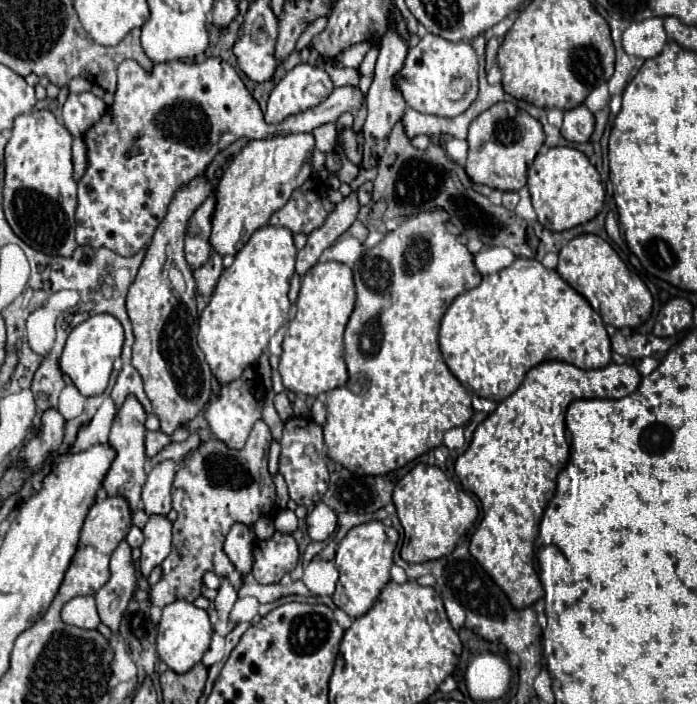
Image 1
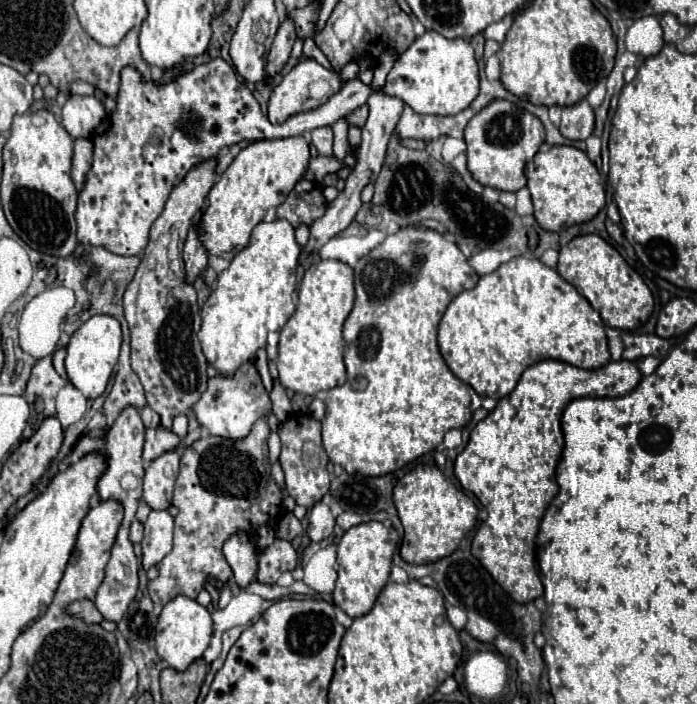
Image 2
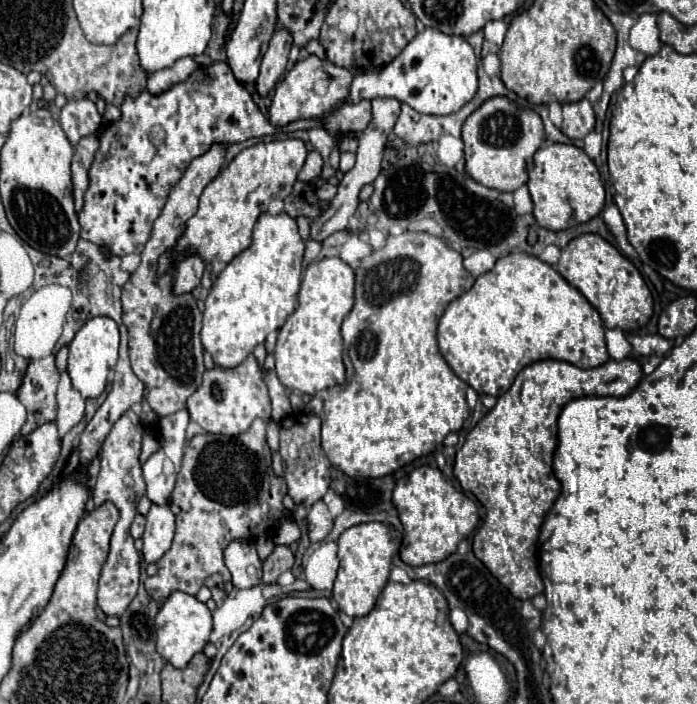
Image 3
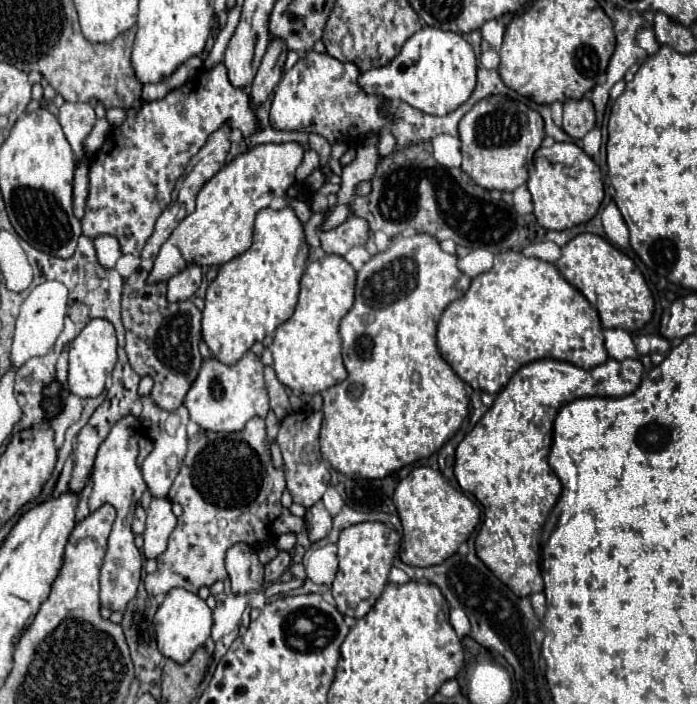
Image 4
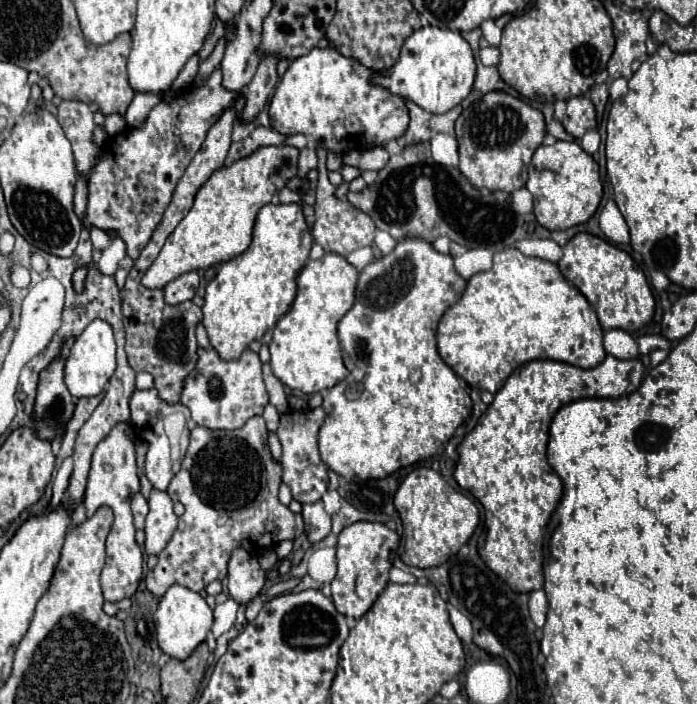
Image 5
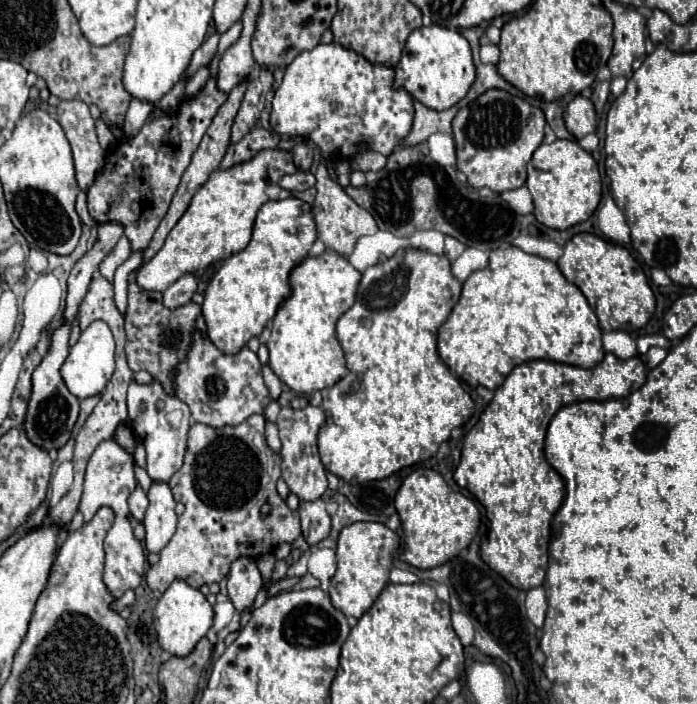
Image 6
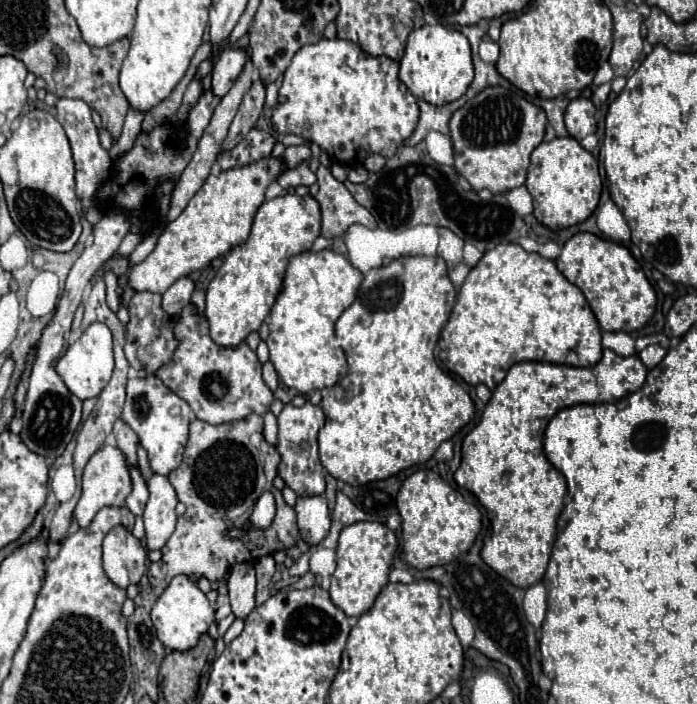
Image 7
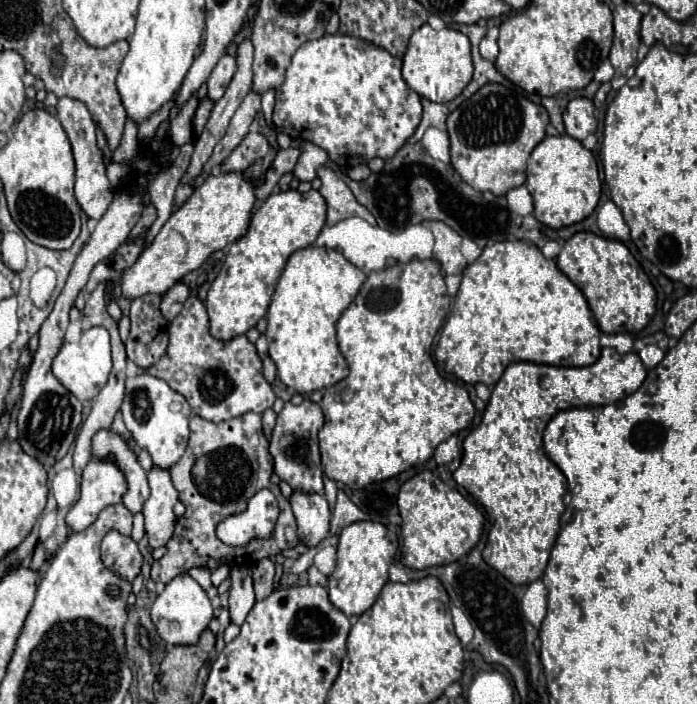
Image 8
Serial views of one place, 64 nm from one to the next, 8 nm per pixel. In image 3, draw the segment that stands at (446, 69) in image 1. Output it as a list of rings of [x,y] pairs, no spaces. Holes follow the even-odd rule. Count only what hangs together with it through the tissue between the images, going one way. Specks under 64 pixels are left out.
[[[426,28],[424,32],[416,34],[414,40],[400,52],[400,56],[396,56],[380,72],[370,70],[356,74],[346,102],[356,104],[360,100],[382,96],[396,98],[420,114],[448,116],[458,112],[478,92],[476,68],[478,64],[474,50],[462,36],[446,36],[436,28]],[[214,62],[210,66],[200,66],[194,70],[184,82],[170,86],[162,94],[154,96],[146,88],[136,96],[126,96],[122,106],[122,118],[116,122],[106,122],[100,132],[100,146],[96,150],[96,158],[88,172],[90,186],[84,194],[84,206],[78,212],[78,222],[82,226],[80,236],[88,242],[108,248],[116,256],[126,254],[140,254],[144,244],[150,238],[150,230],[154,220],[160,216],[170,188],[174,188],[188,168],[188,164],[208,152],[212,144],[234,144],[248,138],[262,138],[262,136],[278,136],[284,132],[296,130],[310,130],[316,126],[324,126],[326,118],[304,118],[294,120],[282,128],[276,128],[268,122],[268,118],[260,112],[256,102],[252,100],[250,92],[238,82],[228,68],[226,62]]]

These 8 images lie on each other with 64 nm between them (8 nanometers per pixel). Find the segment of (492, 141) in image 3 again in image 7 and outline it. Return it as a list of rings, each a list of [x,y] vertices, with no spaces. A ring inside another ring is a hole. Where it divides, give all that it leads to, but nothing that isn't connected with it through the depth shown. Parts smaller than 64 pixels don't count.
[[[490,86],[468,100],[450,118],[454,142],[454,166],[474,190],[488,188],[494,194],[508,192],[526,182],[532,150],[542,142],[546,114],[524,96],[500,86]]]

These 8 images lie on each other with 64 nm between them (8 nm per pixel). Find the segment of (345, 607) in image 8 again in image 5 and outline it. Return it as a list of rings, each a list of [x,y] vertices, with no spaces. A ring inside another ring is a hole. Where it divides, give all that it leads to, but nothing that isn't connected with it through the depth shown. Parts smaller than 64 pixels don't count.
[[[356,522],[340,532],[336,552],[337,573],[332,580],[332,602],[340,614],[358,620],[372,608],[388,584],[388,572],[392,568],[394,552],[398,550],[398,542],[400,536],[380,522]]]

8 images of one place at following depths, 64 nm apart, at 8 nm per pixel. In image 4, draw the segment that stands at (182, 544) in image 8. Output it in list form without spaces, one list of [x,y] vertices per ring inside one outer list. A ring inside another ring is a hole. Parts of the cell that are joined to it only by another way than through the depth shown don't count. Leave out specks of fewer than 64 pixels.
[[[252,418],[242,432],[218,434],[218,432],[198,432],[188,440],[188,454],[182,462],[182,468],[172,484],[168,494],[170,502],[176,502],[184,508],[178,518],[178,526],[170,536],[166,552],[158,560],[158,570],[144,578],[146,592],[154,598],[168,594],[172,588],[184,588],[188,592],[198,592],[202,586],[212,586],[216,580],[226,580],[224,554],[236,542],[246,542],[250,546],[260,544],[262,540],[276,540],[284,532],[300,534],[304,530],[304,520],[284,512],[280,496],[286,490],[282,470],[276,470],[270,462],[270,446],[266,440],[266,426],[262,418]]]

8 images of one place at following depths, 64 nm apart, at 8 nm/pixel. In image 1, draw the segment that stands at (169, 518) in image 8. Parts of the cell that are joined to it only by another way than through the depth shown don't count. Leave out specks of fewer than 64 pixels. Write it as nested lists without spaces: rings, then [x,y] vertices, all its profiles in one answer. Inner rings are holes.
[[[152,516],[144,526],[144,544],[140,556],[140,570],[142,576],[148,578],[154,566],[160,566],[164,558],[170,554],[172,542],[172,524],[166,516]]]

